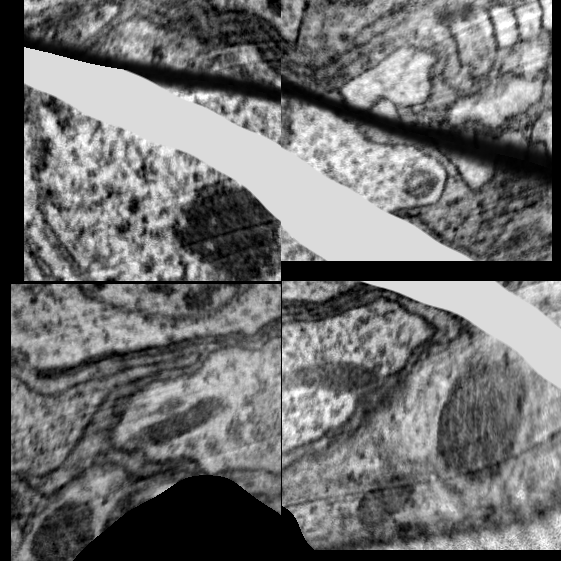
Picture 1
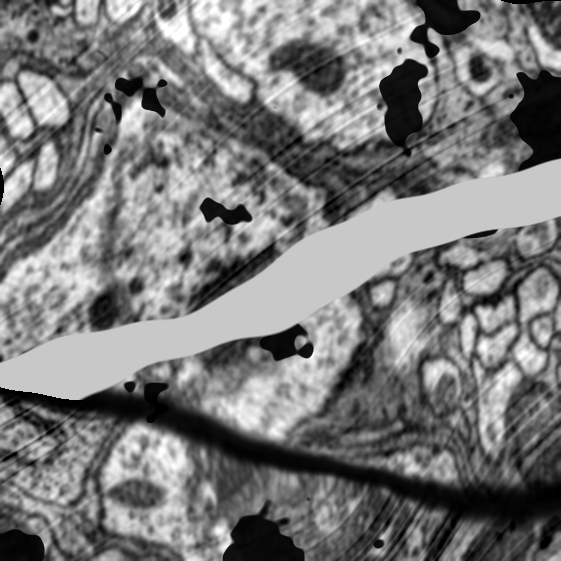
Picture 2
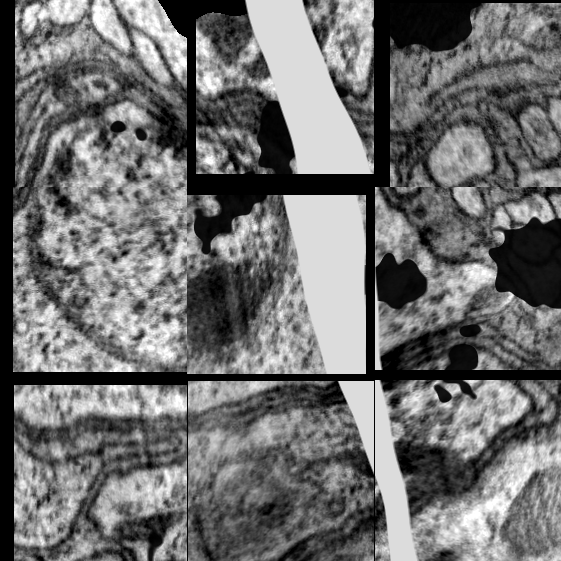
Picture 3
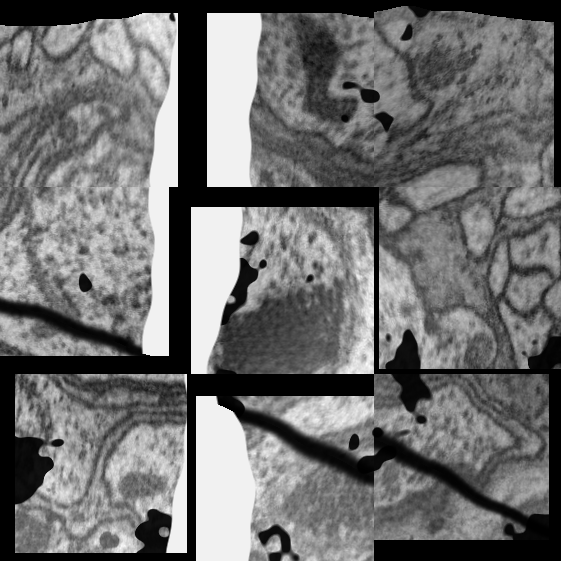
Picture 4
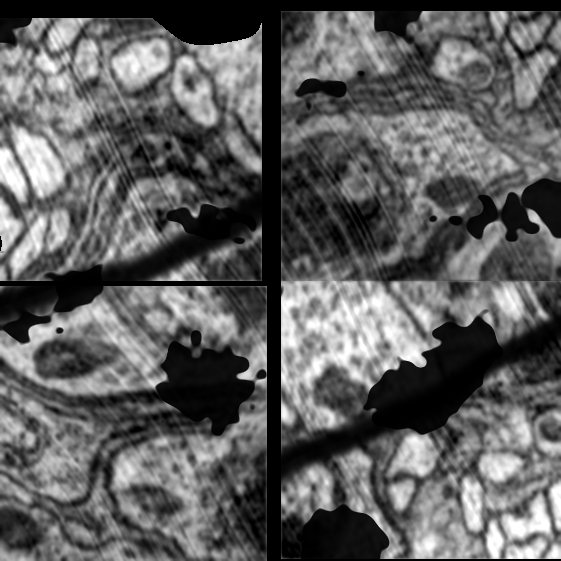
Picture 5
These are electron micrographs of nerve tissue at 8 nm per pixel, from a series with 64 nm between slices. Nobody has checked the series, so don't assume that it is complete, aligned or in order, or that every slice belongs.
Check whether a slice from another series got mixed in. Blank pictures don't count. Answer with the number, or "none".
none

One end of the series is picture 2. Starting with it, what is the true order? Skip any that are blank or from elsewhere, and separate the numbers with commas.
2, 5, 4, 3, 1

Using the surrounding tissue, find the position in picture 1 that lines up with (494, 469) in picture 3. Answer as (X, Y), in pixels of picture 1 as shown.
(418, 386)

